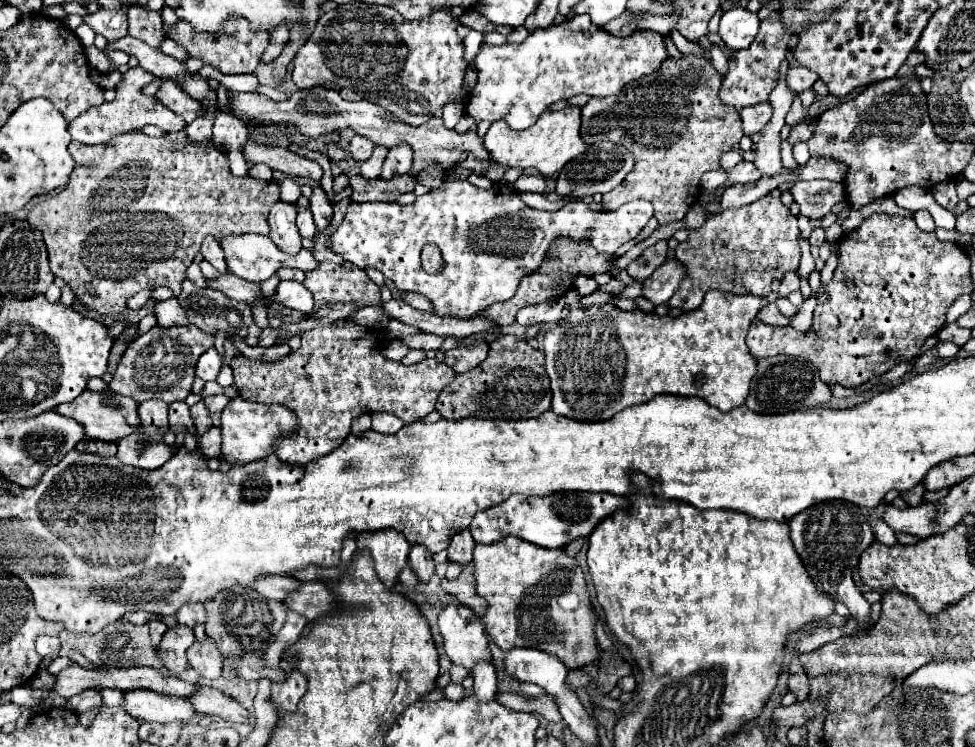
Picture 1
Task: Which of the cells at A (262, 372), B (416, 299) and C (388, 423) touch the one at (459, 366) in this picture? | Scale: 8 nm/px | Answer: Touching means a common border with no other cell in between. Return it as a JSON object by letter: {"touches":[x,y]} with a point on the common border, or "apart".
{"A":{"touches":[449,366]},"B":"apart","C":"apart"}

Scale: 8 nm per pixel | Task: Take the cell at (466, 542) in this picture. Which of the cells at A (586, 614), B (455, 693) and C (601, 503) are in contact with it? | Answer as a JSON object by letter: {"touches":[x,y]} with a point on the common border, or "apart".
{"A":{"touches":[473,551]},"B":"apart","C":{"touches":[471,536]}}

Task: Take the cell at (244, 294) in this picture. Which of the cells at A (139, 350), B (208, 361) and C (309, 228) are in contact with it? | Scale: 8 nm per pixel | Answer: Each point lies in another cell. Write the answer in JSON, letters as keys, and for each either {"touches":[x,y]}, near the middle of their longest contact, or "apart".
{"A":"apart","B":"apart","C":"apart"}

